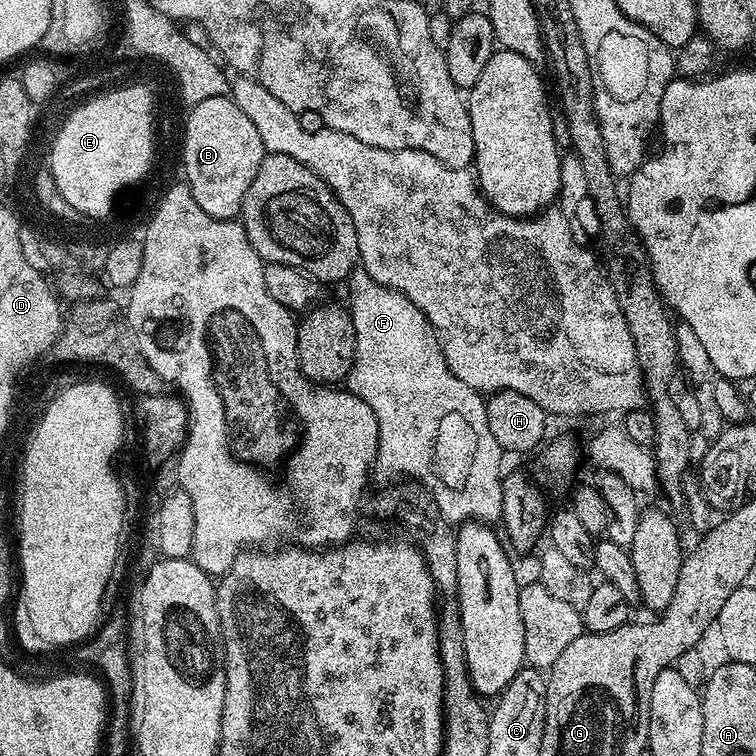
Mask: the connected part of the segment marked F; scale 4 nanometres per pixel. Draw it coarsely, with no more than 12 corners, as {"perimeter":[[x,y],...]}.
{"perimeter":[[363,270],[346,388],[376,460],[453,522],[499,521],[485,397],[426,314]]}

